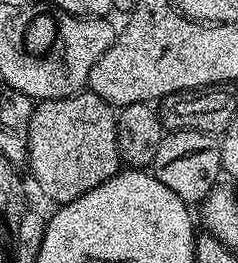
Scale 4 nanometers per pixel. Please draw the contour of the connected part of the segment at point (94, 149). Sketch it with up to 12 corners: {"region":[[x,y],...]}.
{"region":[[91,89],[32,108],[26,167],[63,205],[121,170]]}

